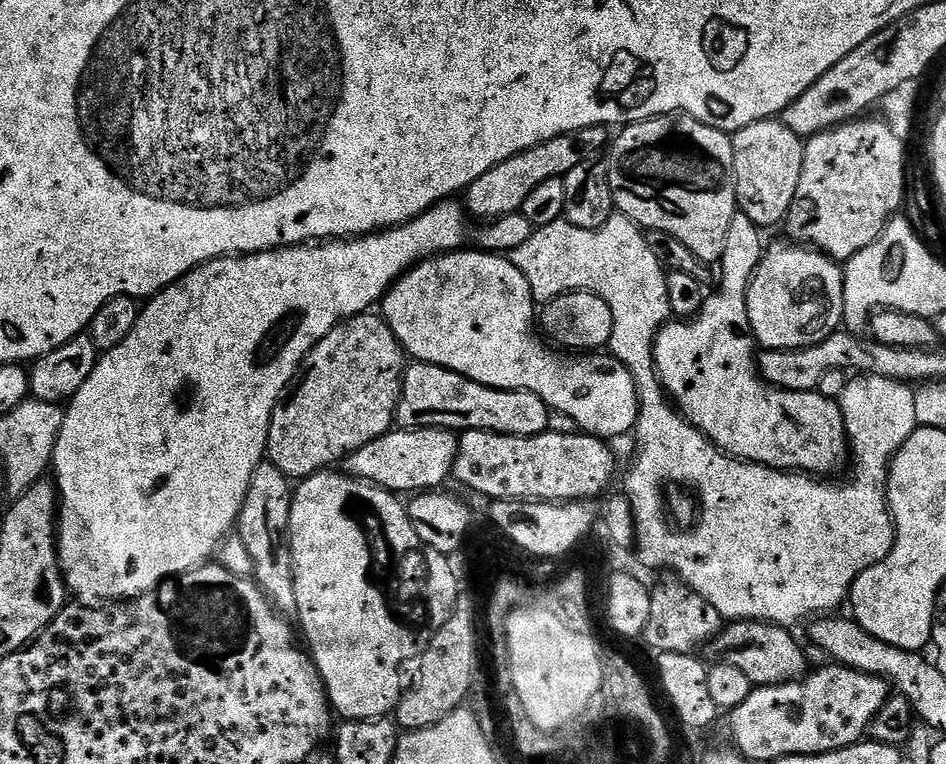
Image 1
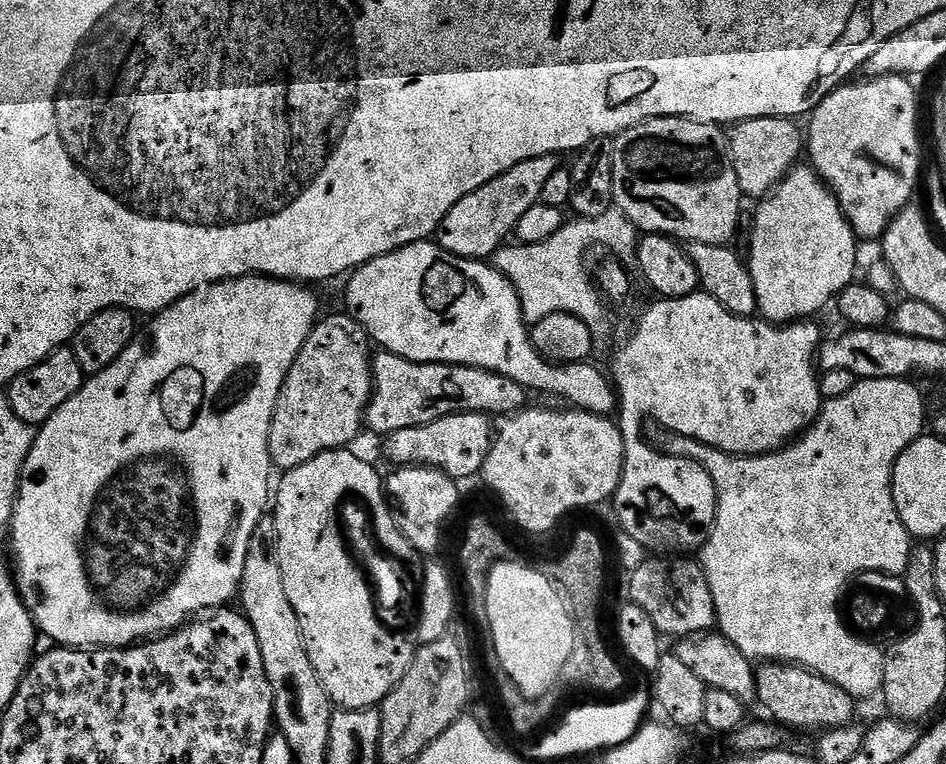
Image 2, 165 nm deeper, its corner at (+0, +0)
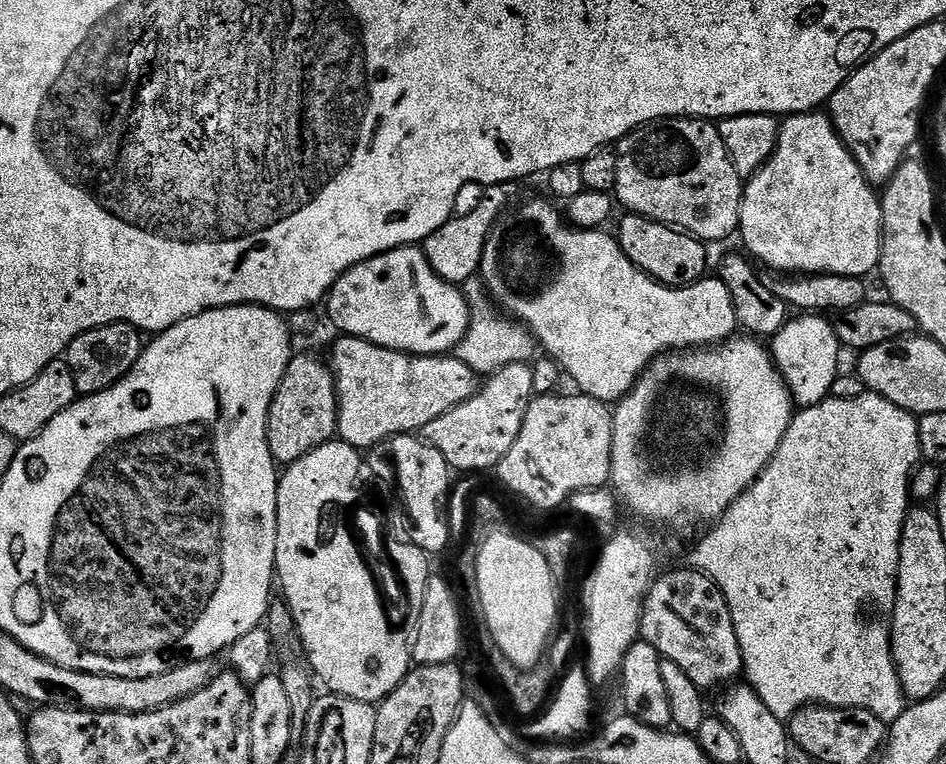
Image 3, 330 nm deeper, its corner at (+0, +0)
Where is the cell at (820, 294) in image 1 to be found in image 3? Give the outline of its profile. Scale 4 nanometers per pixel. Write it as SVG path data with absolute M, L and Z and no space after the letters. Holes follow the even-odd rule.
M820 110L800 112L797 116L787 117L781 123L778 146L774 150L774 154L766 162L766 166L762 166L762 170L758 170L758 174L744 184L744 200L740 204L738 236L744 239L744 244L748 247L747 255L757 261L760 259L768 267L768 270L775 270L780 274L842 274L843 276L864 278L867 277L867 272L875 273L880 266L880 251L884 241L884 215L880 202L881 197L878 195L877 189L868 183L858 162L842 142L842 138L836 132L836 127L832 125L831 116Z

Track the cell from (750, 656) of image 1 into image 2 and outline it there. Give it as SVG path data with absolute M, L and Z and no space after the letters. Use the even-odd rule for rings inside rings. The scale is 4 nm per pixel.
M764 662L755 669L756 700L777 725L801 728L804 732L816 732L829 728L841 728L853 723L857 701L842 686L834 686L826 678L814 674L798 664Z

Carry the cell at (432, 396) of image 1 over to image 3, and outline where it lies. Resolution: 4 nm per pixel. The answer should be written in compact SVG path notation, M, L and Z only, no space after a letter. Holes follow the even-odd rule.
M341 335L339 339L330 359L332 378L336 381L336 430L339 439L357 450L372 448L383 440L391 441L394 436L419 433L434 418L442 418L454 406L462 406L462 402L478 391L478 375L455 354L414 356L371 344L357 336Z

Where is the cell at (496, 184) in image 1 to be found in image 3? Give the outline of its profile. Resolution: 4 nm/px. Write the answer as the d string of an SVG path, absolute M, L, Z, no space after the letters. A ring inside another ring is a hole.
M493 184L485 187L481 191L484 193L481 194L480 201L465 216L453 215L452 219L447 220L438 230L434 230L434 234L430 234L430 238L424 240L422 245L424 256L430 262L432 269L443 280L460 286L468 278L479 273L486 238L497 220L509 211L510 205L513 203L512 190L514 190L512 184Z

